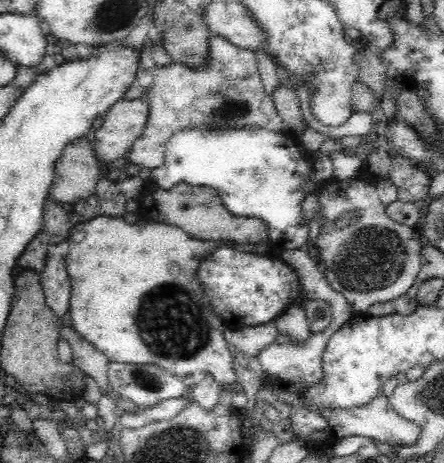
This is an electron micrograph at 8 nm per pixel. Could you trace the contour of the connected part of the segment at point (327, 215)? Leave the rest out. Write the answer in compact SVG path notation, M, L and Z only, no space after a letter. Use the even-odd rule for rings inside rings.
M360 170L358 175L347 179L332 177L324 182L325 189L320 205L322 219L321 229L317 236L315 247L319 256L323 259L323 275L333 290L343 294L350 310L355 313L365 313L375 303L387 303L405 295L413 285L421 269L421 250L424 240L418 227L406 227L390 219L385 212L386 205L379 200L376 192L376 182L372 177L366 177ZM359 211L359 221L350 226L338 229L335 221L345 216L345 213Z

